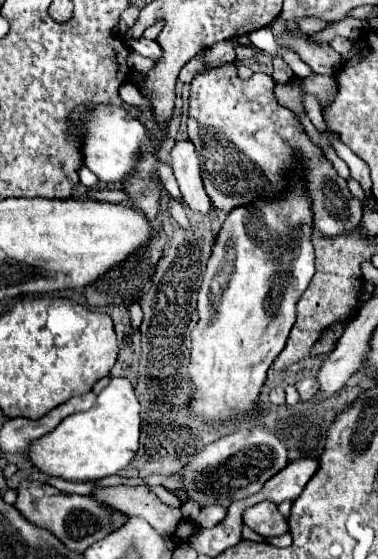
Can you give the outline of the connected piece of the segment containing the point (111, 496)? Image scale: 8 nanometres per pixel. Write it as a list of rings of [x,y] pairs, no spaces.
[[[113,486],[113,488],[97,488],[91,492],[91,498],[99,498],[99,502],[107,502],[107,506],[115,506],[115,510],[127,516],[145,518],[161,536],[171,536],[177,528],[177,522],[183,520],[183,514],[175,506],[163,504],[149,488],[145,486]]]

